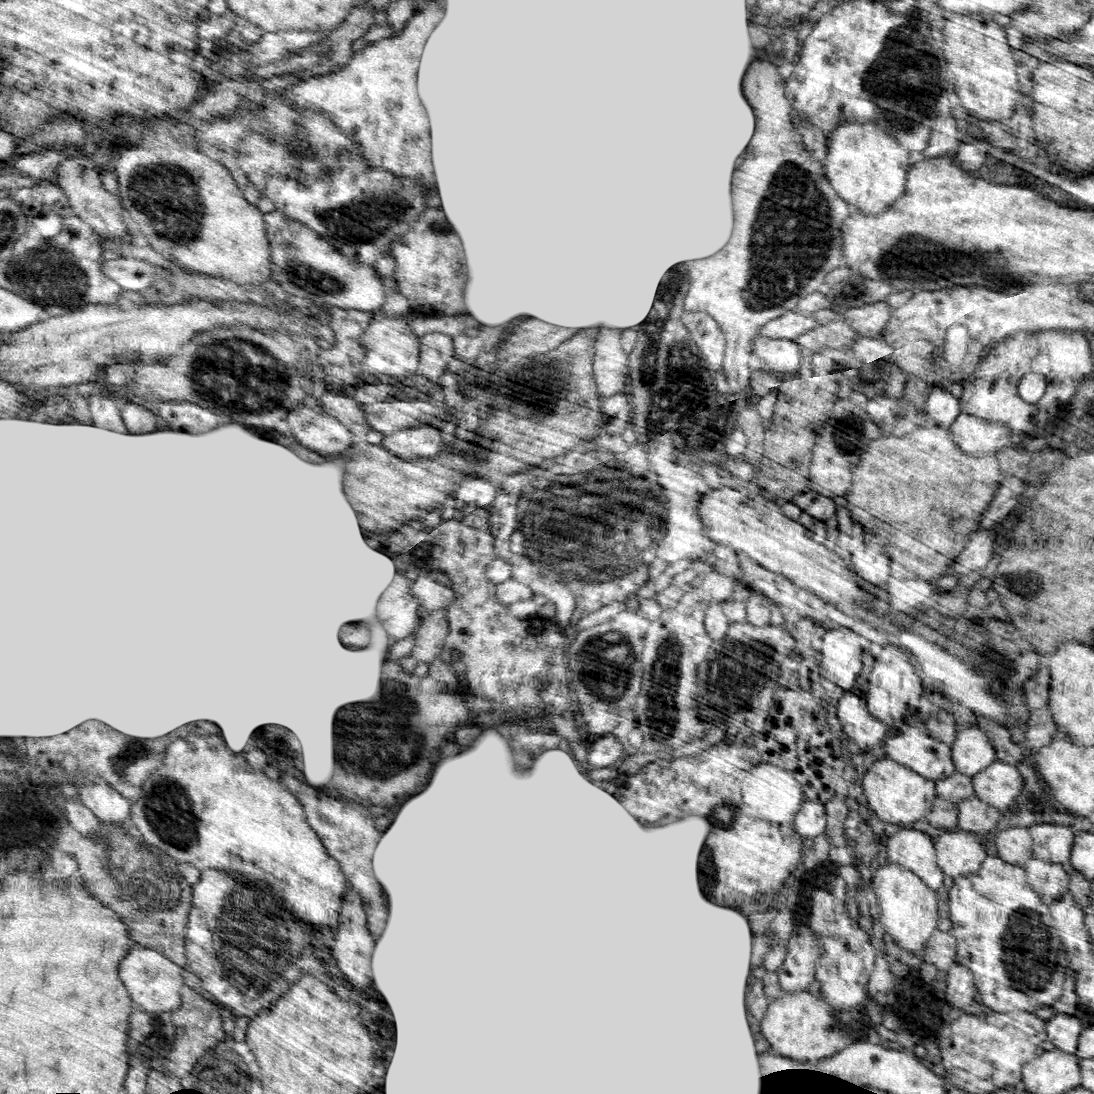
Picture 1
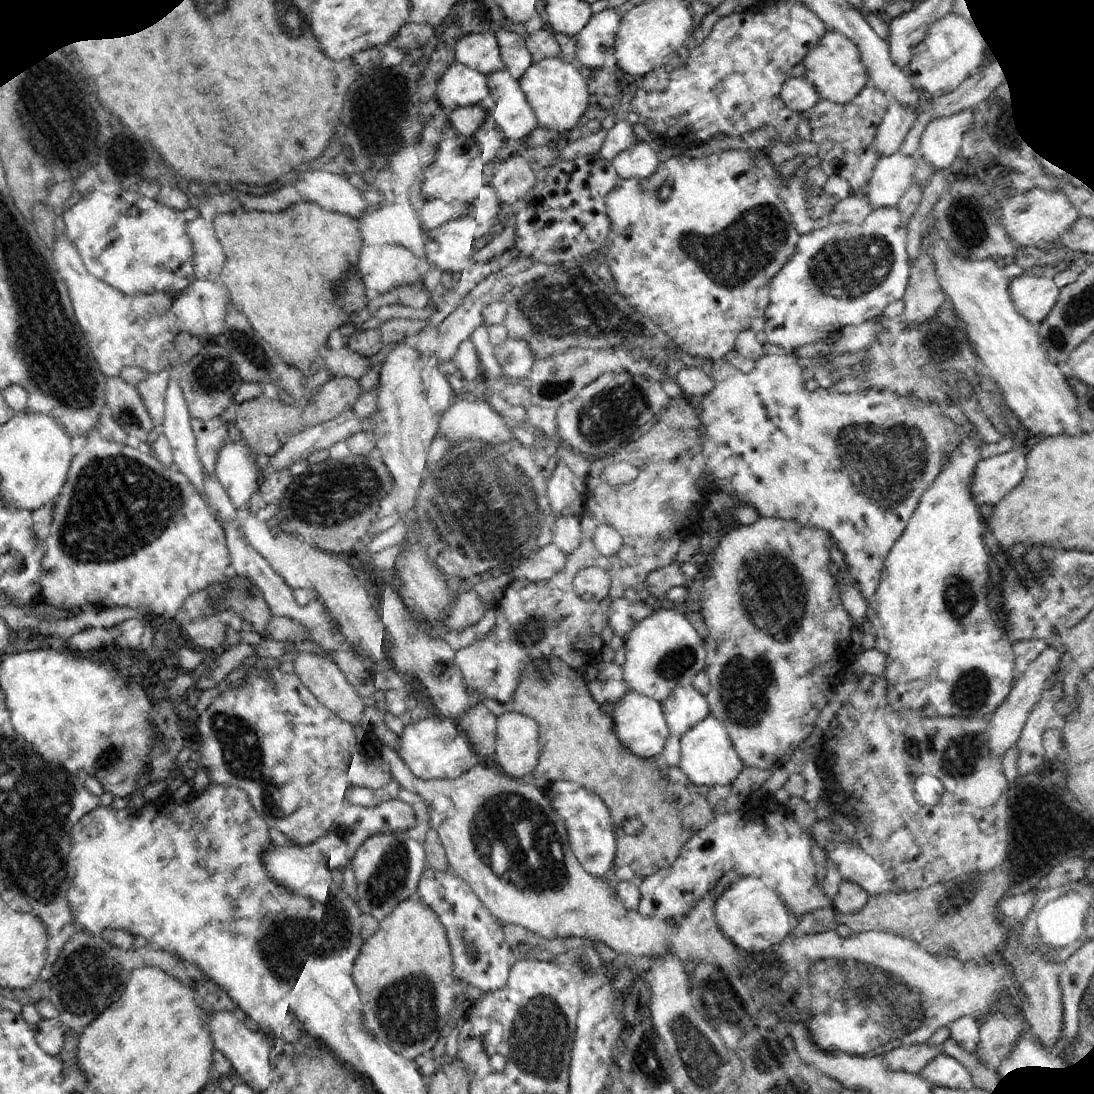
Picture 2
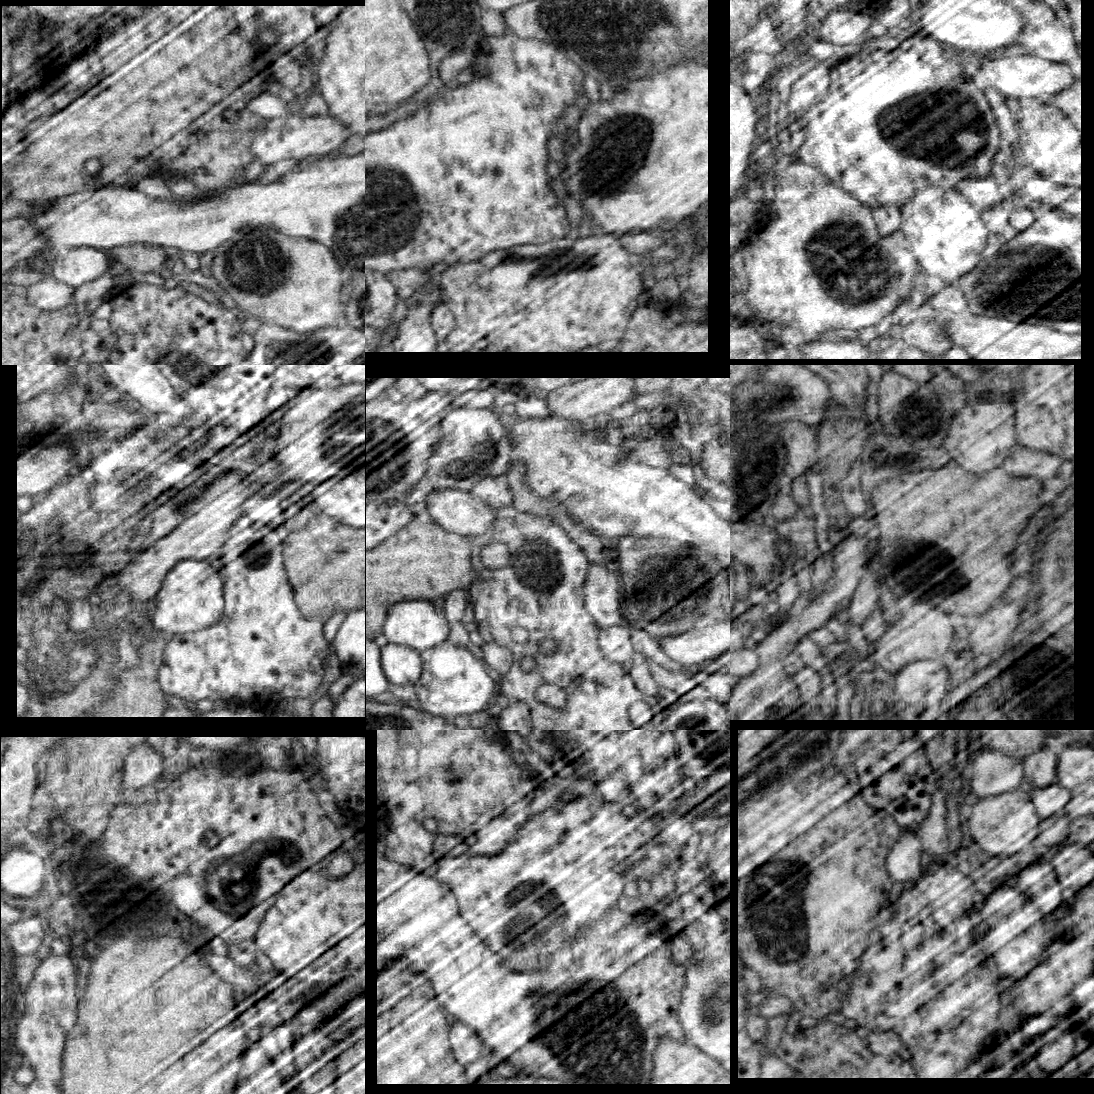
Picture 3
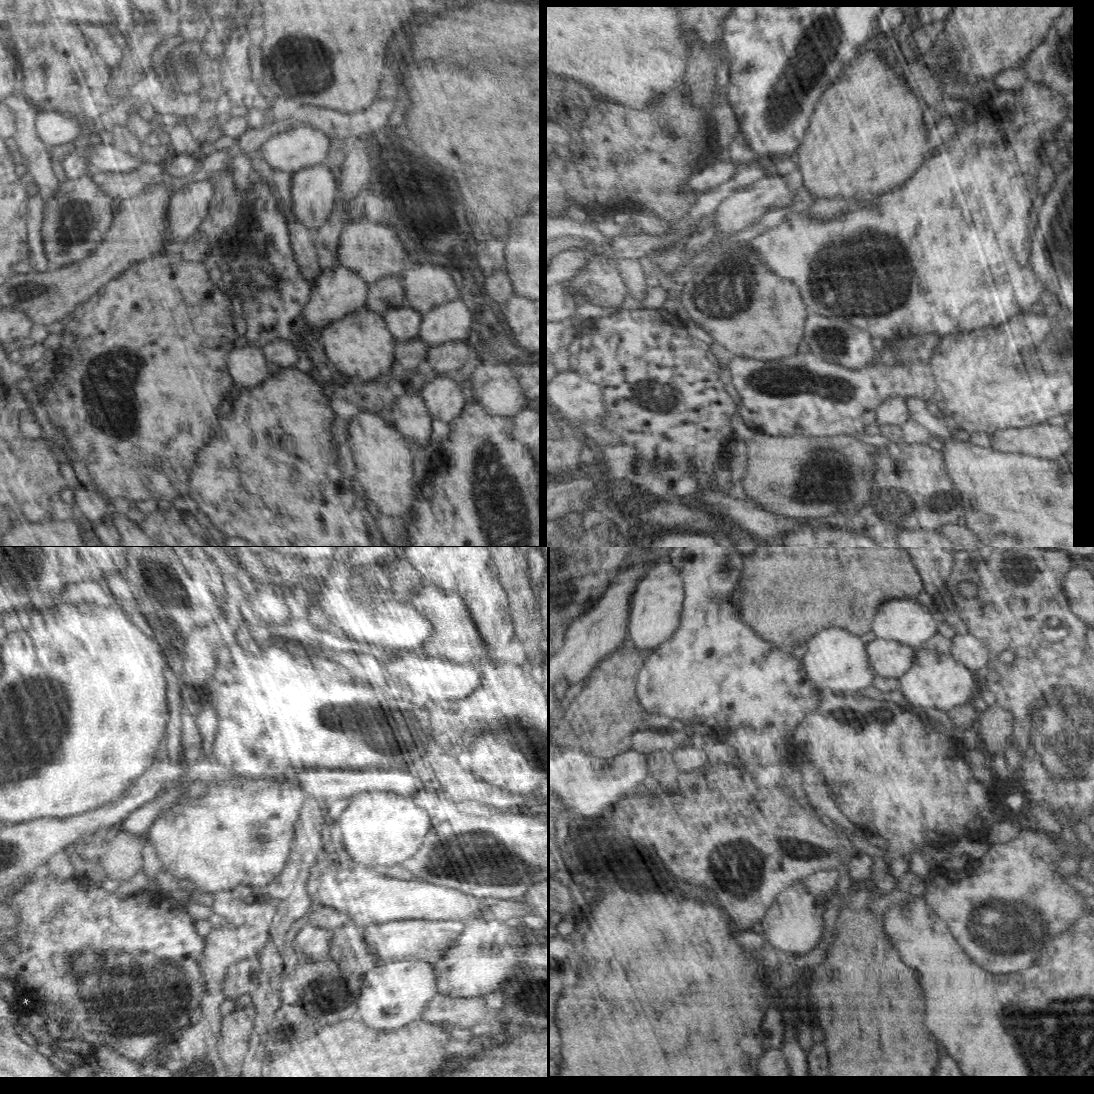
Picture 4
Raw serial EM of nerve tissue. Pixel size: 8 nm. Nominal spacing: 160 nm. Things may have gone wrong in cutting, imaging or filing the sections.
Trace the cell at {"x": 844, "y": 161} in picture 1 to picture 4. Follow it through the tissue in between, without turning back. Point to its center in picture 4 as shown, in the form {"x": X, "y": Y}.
{"x": 385, "y": 831}

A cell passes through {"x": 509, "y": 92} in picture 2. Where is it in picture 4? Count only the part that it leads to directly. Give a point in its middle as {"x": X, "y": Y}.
{"x": 339, "y": 290}

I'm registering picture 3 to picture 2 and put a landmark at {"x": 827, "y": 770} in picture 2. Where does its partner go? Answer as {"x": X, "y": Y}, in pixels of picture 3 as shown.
{"x": 273, "y": 755}

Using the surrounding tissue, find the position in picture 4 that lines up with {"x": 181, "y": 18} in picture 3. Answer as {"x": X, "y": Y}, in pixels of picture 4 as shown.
{"x": 661, "y": 88}

